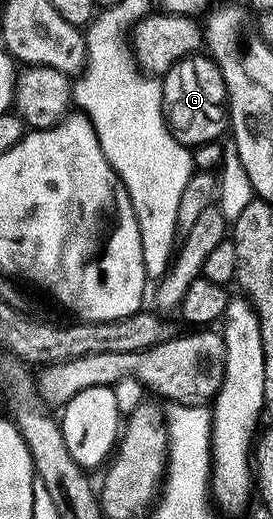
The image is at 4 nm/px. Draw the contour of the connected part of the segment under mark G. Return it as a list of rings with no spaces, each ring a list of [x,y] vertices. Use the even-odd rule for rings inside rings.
[[[199,52],[182,58],[176,64],[170,66],[170,71],[161,75],[162,83],[162,115],[170,135],[178,141],[181,146],[193,148],[203,146],[209,142],[217,142],[227,133],[230,124],[230,101],[226,95],[224,76],[220,76],[220,68],[214,59],[205,53]]]

